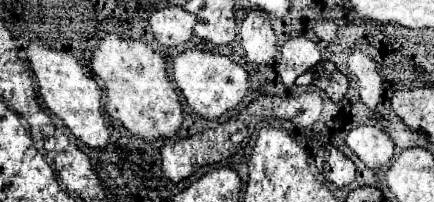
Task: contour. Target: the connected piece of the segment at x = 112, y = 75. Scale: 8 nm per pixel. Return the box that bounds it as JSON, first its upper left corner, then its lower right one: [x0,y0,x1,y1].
[90,34,182,140]

